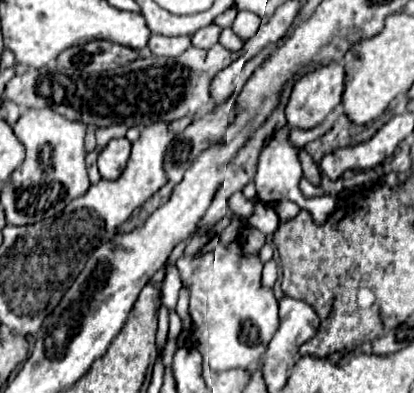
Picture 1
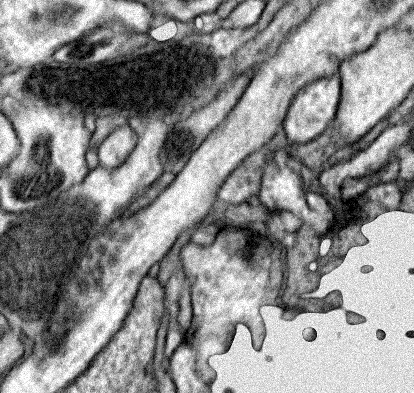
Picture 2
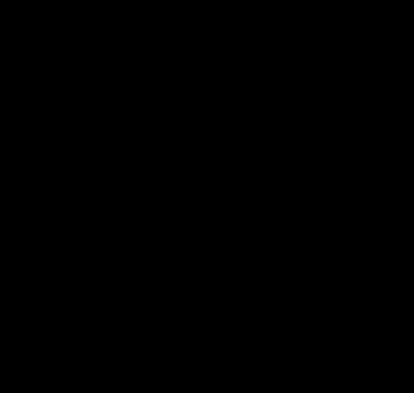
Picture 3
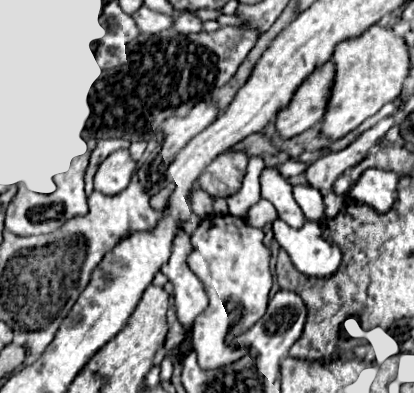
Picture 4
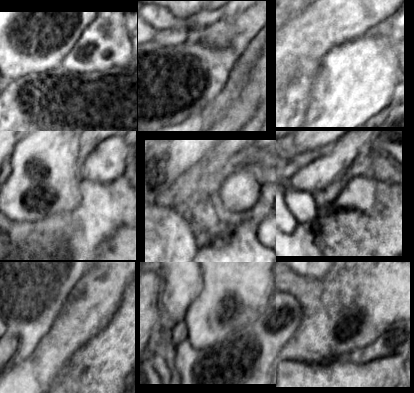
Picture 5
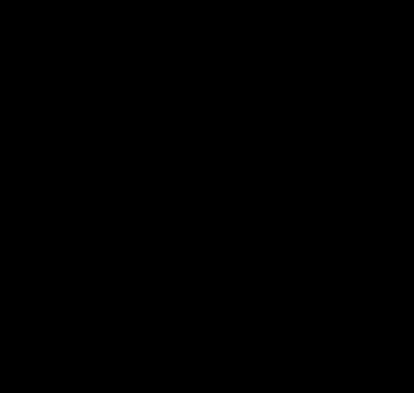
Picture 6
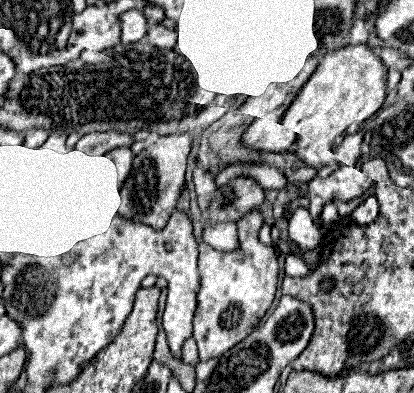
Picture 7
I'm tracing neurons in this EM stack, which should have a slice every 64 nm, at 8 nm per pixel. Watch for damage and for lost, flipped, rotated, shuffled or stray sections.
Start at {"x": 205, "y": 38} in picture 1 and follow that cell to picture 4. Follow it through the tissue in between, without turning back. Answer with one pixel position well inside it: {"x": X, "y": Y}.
{"x": 186, "y": 24}

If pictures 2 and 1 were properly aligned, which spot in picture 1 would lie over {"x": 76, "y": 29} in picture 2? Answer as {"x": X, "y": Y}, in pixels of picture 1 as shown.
{"x": 80, "y": 33}

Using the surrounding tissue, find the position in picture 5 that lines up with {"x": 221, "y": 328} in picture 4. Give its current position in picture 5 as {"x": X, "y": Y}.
{"x": 217, "y": 311}

